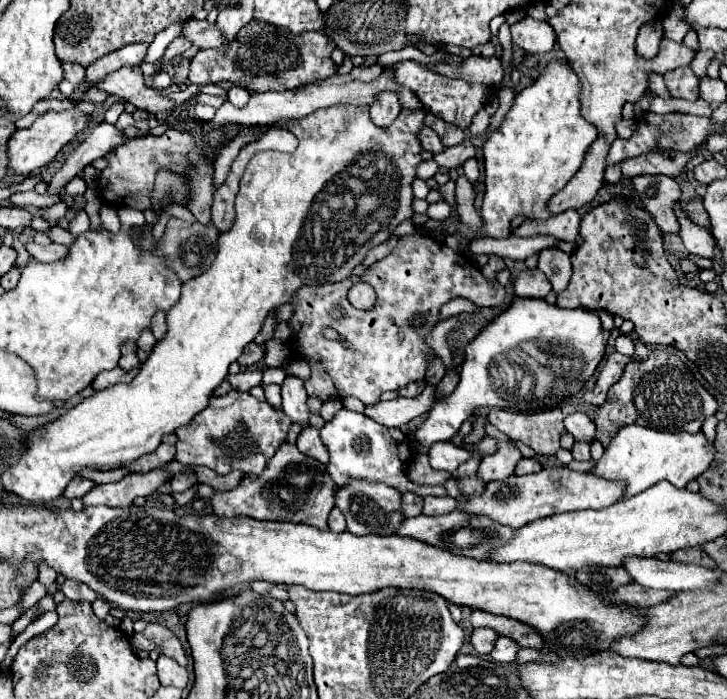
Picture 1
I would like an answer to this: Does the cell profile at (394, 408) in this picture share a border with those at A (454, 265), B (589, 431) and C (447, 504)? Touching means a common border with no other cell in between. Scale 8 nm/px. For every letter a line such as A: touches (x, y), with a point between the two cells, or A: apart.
A: touches (374, 404)
B: apart
C: apart

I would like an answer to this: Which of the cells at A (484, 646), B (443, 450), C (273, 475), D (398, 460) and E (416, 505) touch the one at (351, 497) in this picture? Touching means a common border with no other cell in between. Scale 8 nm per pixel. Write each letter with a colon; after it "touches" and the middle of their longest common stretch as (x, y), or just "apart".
A: apart
B: apart
C: touches (335, 497)
D: touches (372, 482)
E: touches (401, 507)

